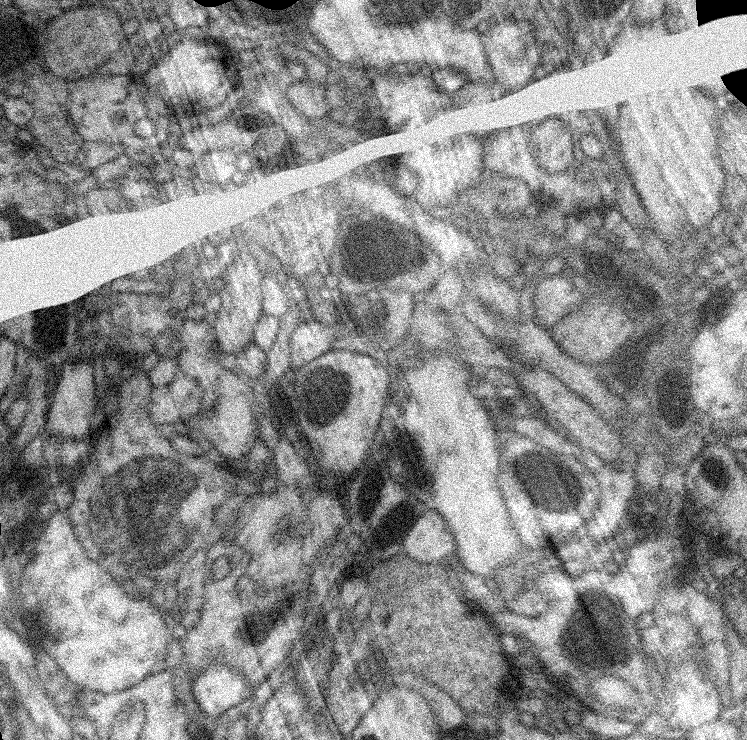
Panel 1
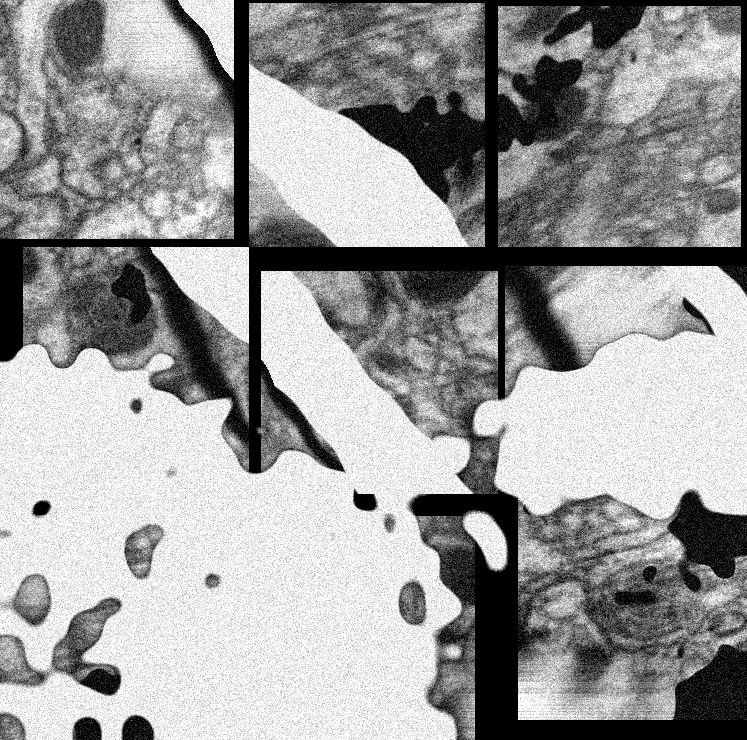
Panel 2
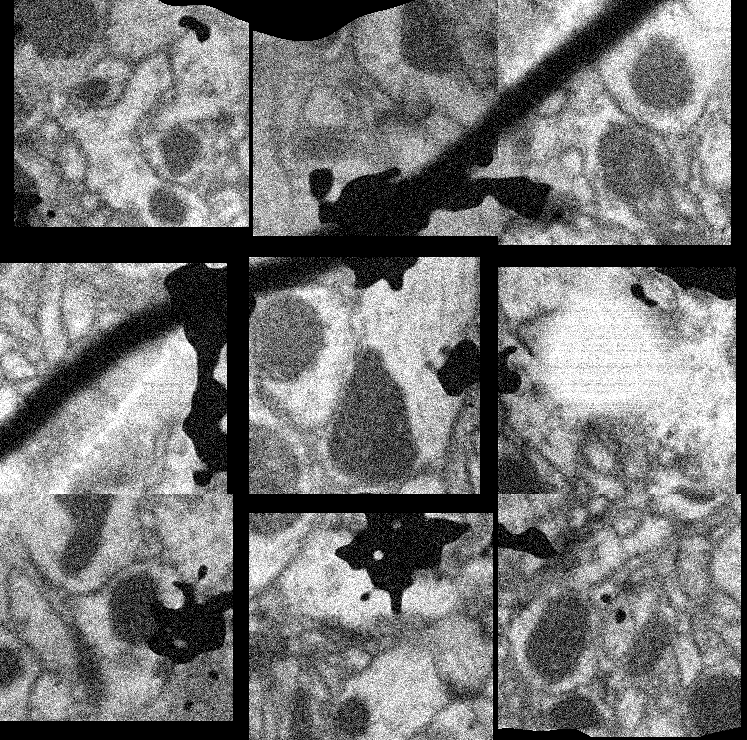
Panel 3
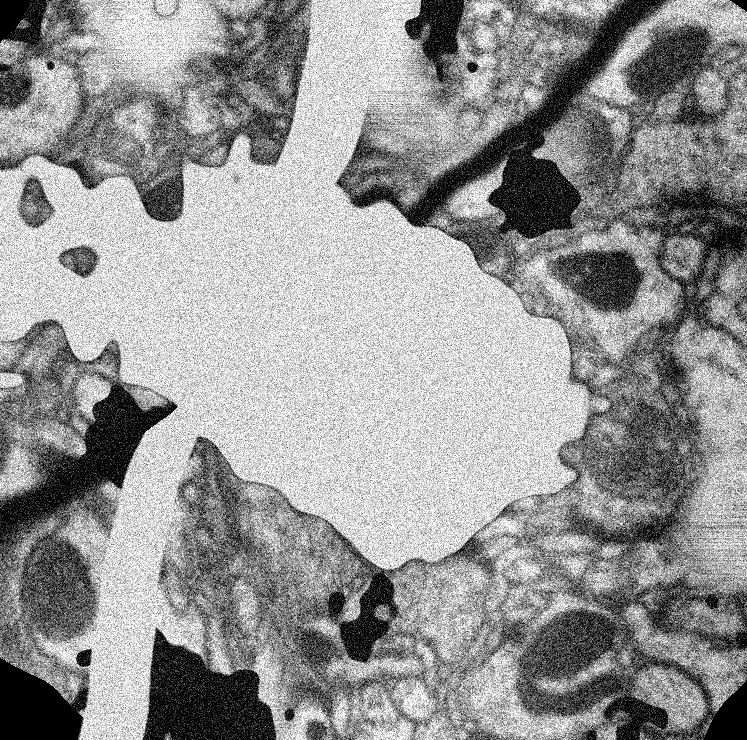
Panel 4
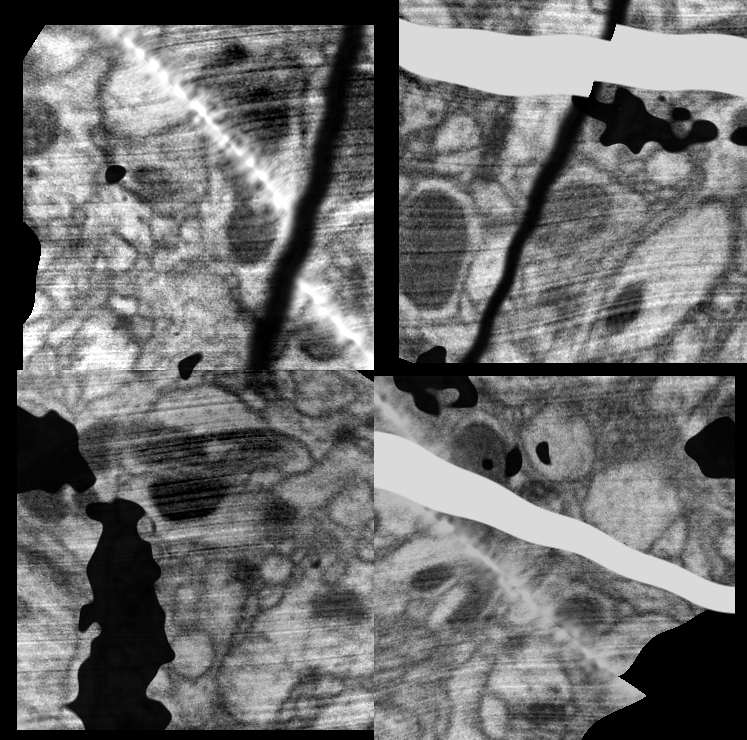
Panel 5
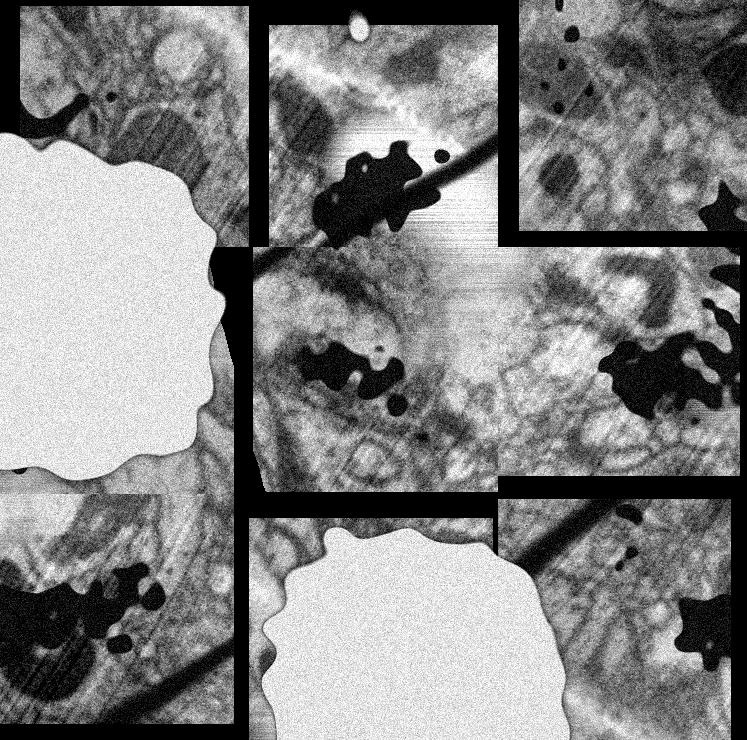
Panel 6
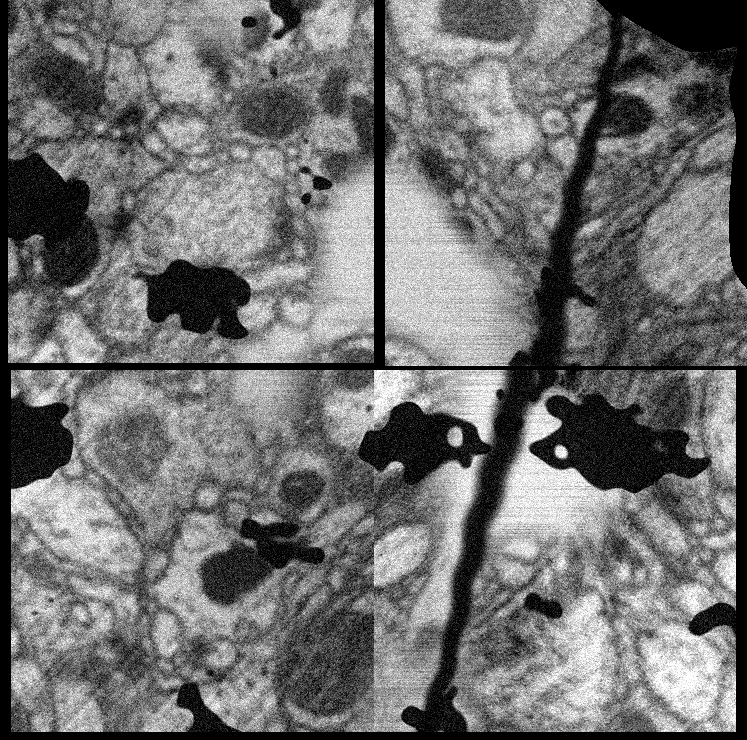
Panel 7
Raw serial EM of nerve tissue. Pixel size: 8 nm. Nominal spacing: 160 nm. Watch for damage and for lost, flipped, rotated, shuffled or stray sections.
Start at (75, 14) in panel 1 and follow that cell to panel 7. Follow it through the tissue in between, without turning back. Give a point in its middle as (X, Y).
(138, 9)

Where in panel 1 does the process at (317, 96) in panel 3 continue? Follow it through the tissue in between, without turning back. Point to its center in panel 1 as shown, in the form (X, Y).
(308, 97)

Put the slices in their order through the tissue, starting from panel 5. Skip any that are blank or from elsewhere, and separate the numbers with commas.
5, 6, 7, 4, 1, 2, 3

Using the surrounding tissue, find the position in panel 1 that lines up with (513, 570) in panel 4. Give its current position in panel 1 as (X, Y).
(132, 337)

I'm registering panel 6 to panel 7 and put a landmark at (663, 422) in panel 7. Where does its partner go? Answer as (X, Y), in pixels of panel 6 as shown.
(739, 77)

